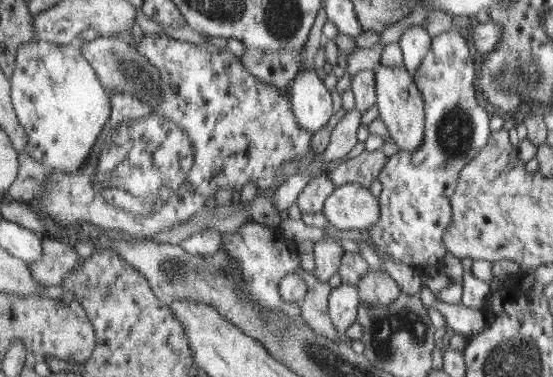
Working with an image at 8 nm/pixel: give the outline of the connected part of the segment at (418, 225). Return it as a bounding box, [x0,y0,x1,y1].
[368,29,488,273]

